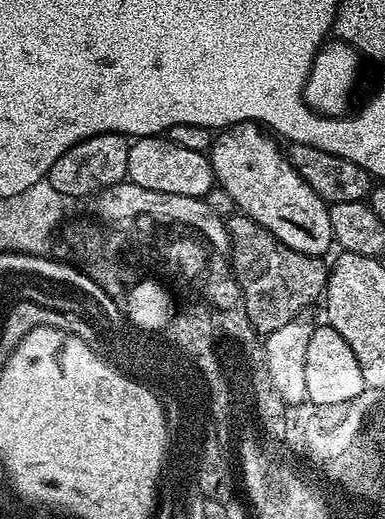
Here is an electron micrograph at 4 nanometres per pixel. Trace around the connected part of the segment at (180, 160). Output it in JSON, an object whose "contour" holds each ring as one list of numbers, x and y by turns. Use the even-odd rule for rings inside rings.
{"contour":[[162,135,140,136,131,144,127,180,137,186,145,186,145,190,161,190,161,194,185,194,200,198,206,197,207,193,216,187,215,171,211,169,211,161,204,153,182,148]]}

